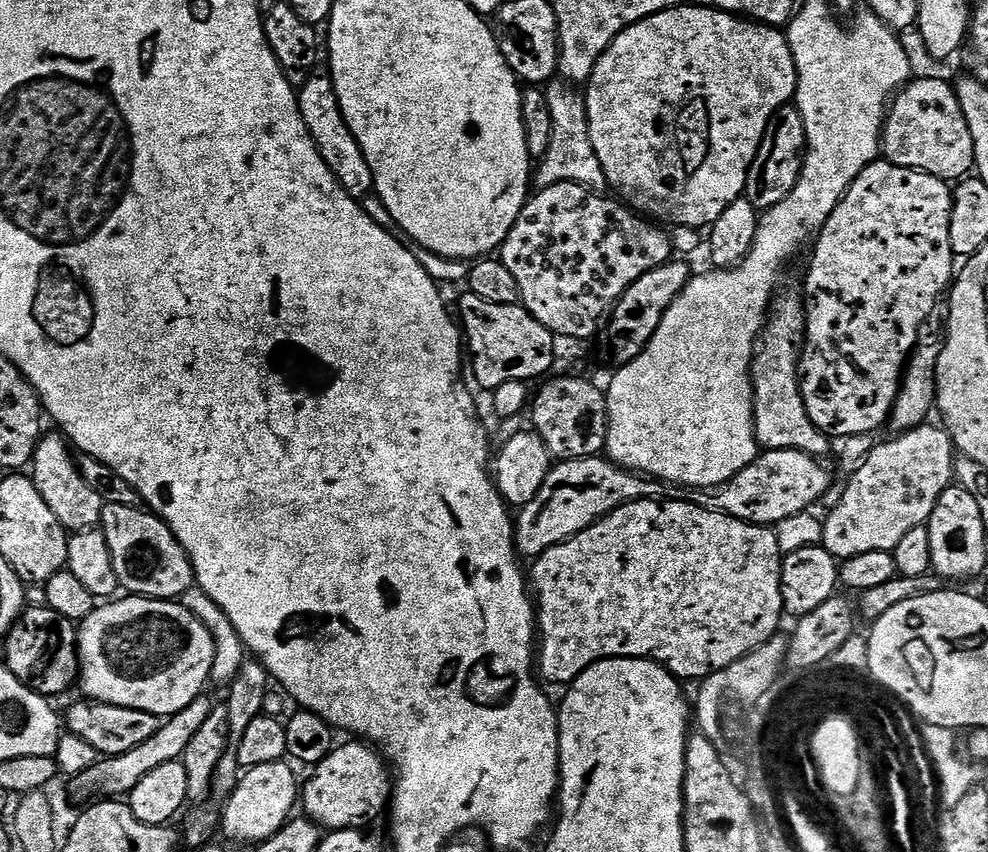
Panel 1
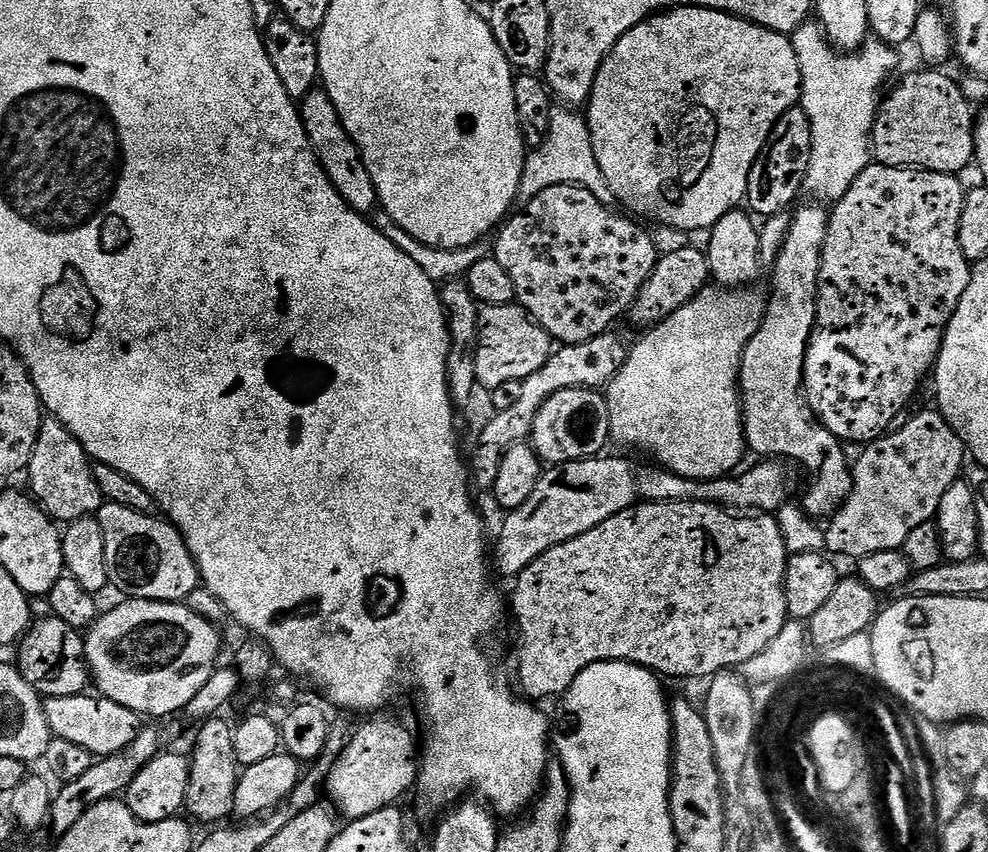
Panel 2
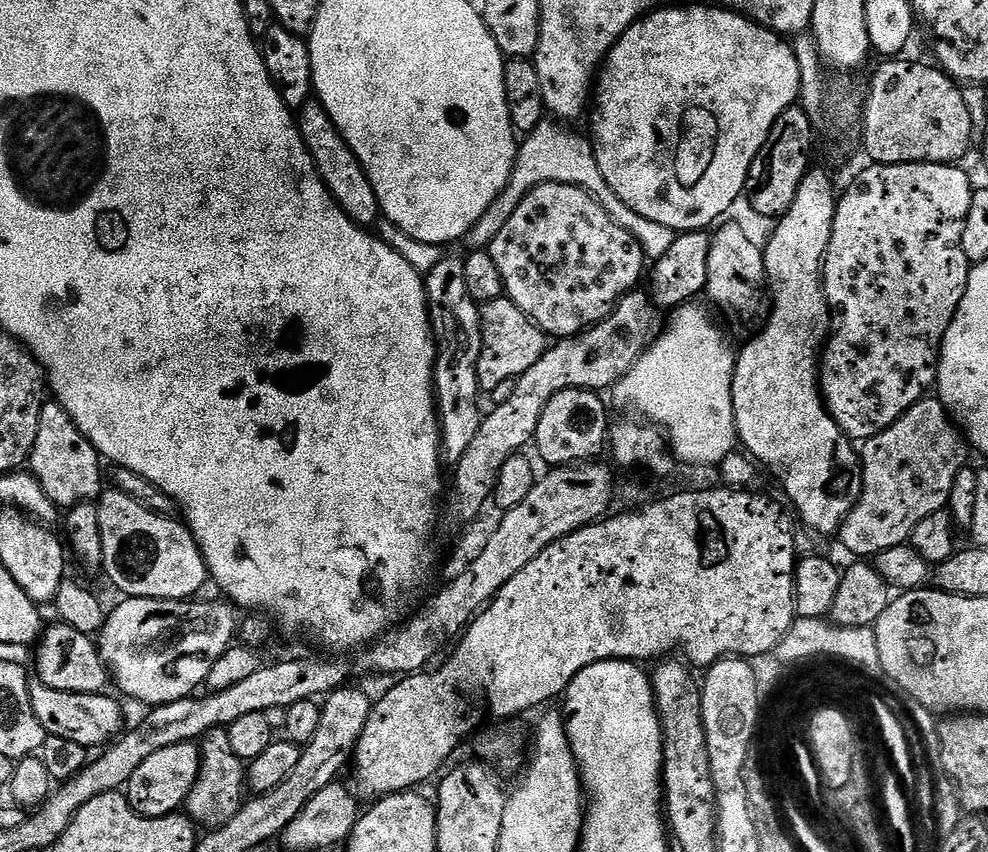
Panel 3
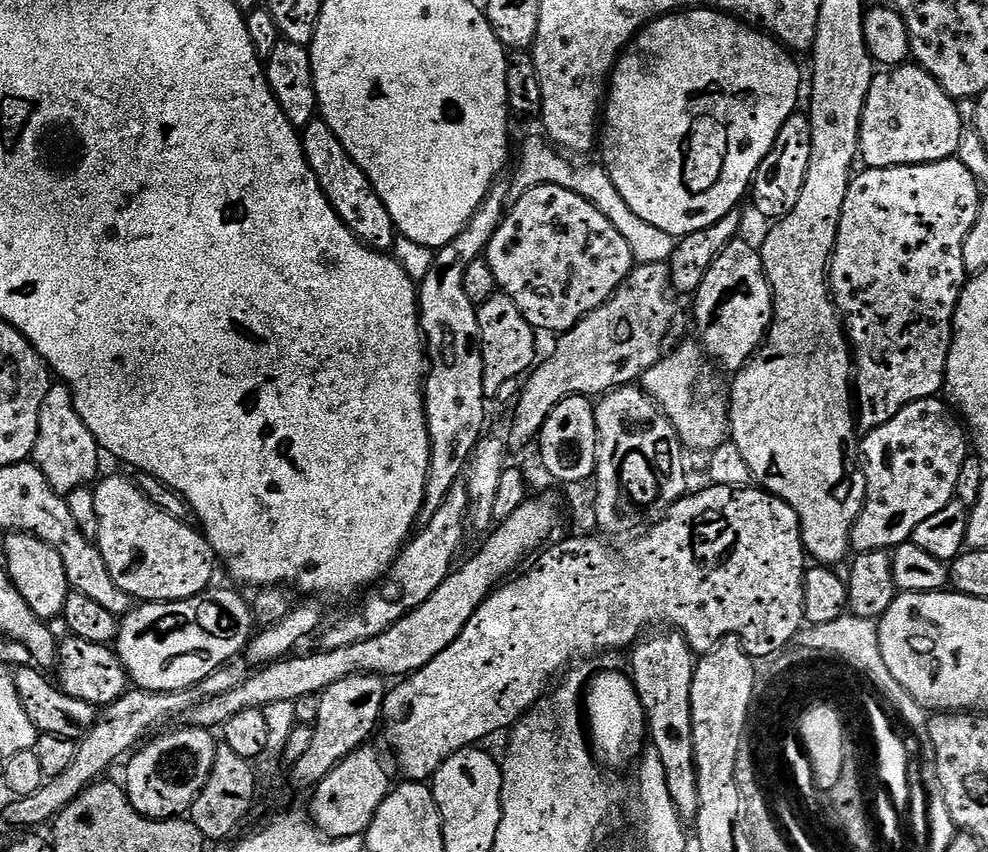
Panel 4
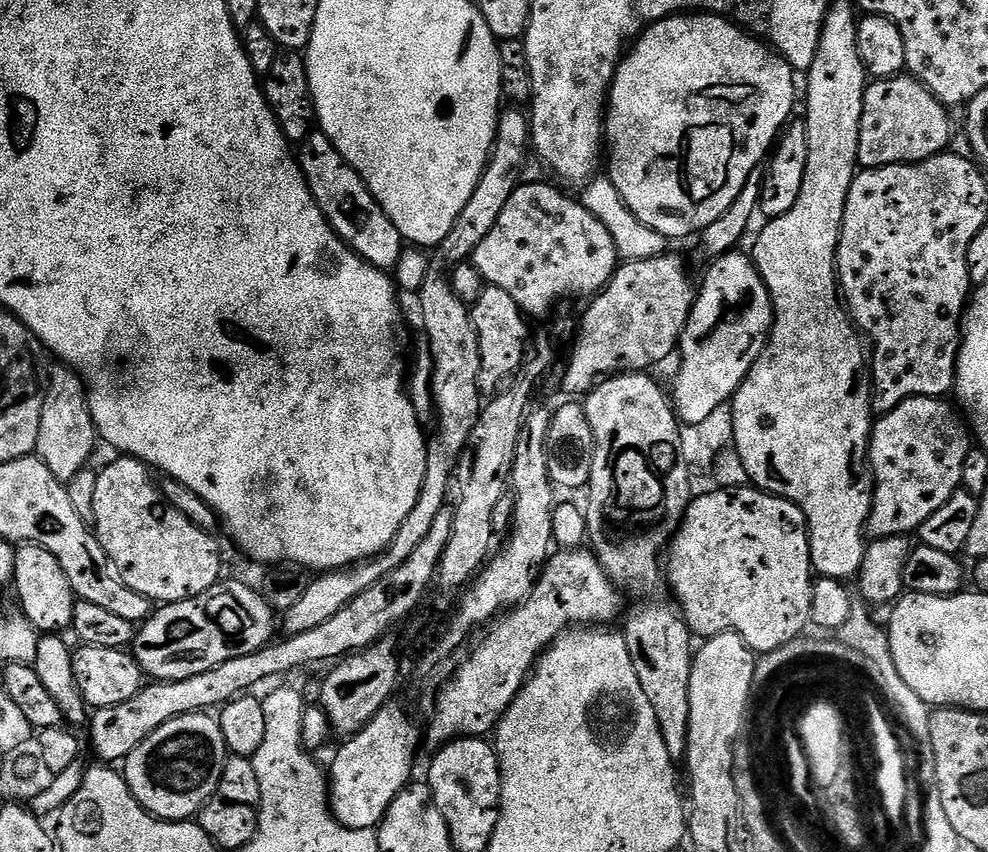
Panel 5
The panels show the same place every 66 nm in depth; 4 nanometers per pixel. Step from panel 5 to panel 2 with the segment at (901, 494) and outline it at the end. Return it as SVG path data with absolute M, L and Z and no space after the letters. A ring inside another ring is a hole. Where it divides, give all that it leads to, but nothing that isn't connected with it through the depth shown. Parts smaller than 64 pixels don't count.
M931 411L920 412L917 416L910 417L908 421L905 419L895 430L867 445L857 460L855 457L850 494L824 528L826 534L824 547L833 557L859 558L866 554L878 554L878 550L903 549L906 538L910 538L910 530L929 523L942 502L942 494L950 490L954 481L961 479L962 469L965 467L964 456L966 460L965 446L960 441L958 433L945 422L939 411Z

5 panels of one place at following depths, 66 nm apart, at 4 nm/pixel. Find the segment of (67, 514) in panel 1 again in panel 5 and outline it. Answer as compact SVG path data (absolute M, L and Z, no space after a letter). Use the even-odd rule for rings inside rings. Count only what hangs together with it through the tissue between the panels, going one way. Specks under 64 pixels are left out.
M56 366L46 376L47 388L42 406L42 422L38 426L35 455L54 474L54 478L69 481L83 468L89 467L88 459L98 445L98 433L88 409L88 390L79 374L67 366Z

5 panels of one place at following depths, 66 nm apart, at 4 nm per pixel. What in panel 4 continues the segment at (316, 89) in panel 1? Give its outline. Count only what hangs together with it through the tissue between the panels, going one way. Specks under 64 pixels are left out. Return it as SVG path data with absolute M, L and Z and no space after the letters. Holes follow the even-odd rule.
M317 118L303 129L302 139L306 162L310 162L310 170L314 170L314 174L318 178L318 186L322 186L322 190L326 194L330 206L334 206L338 218L342 218L344 225L367 248L387 253L395 245L398 233L396 227L392 225L392 219L382 198L378 198L370 178L366 178L366 174L362 174L362 170L356 165L354 158L350 158L350 154L346 154L342 142L338 142L334 130L330 130L330 126L324 123L323 119Z

